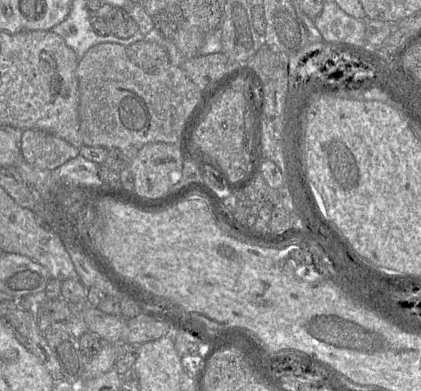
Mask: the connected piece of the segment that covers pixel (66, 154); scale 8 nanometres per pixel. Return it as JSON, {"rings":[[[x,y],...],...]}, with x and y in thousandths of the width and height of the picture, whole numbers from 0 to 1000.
{"rings":[[[90,330],[55,335],[48,386],[64,417],[93,432],[131,432],[188,396],[188,381],[152,355]]]}

